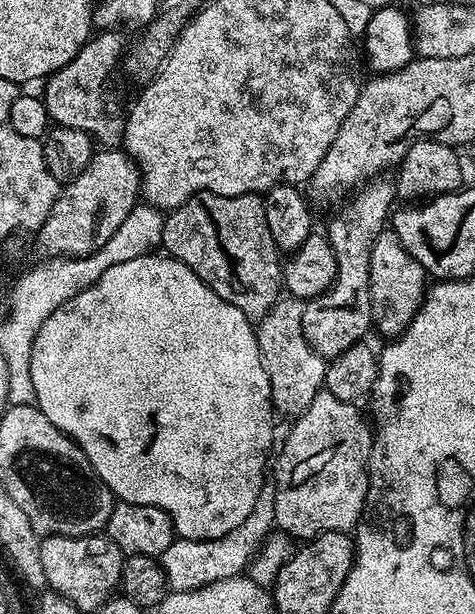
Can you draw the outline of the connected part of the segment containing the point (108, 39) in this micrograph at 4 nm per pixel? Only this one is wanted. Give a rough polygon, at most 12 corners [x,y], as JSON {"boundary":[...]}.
{"boundary":[[119,30],[93,33],[43,83],[57,126],[101,147],[124,140],[126,110],[112,69],[126,49]]}

